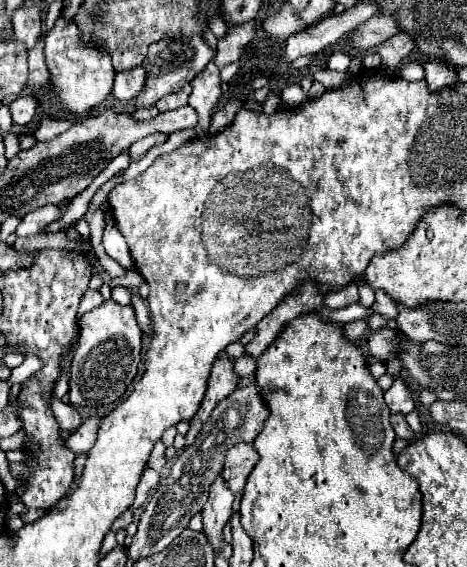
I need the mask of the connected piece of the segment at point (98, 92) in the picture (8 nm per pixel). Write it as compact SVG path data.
M65 16L57 18L55 26L47 32L45 38L45 56L53 92L71 114L85 114L91 108L101 106L111 94L115 70L109 52L105 52L105 48L87 46L81 40L81 30L73 20L65 20Z

